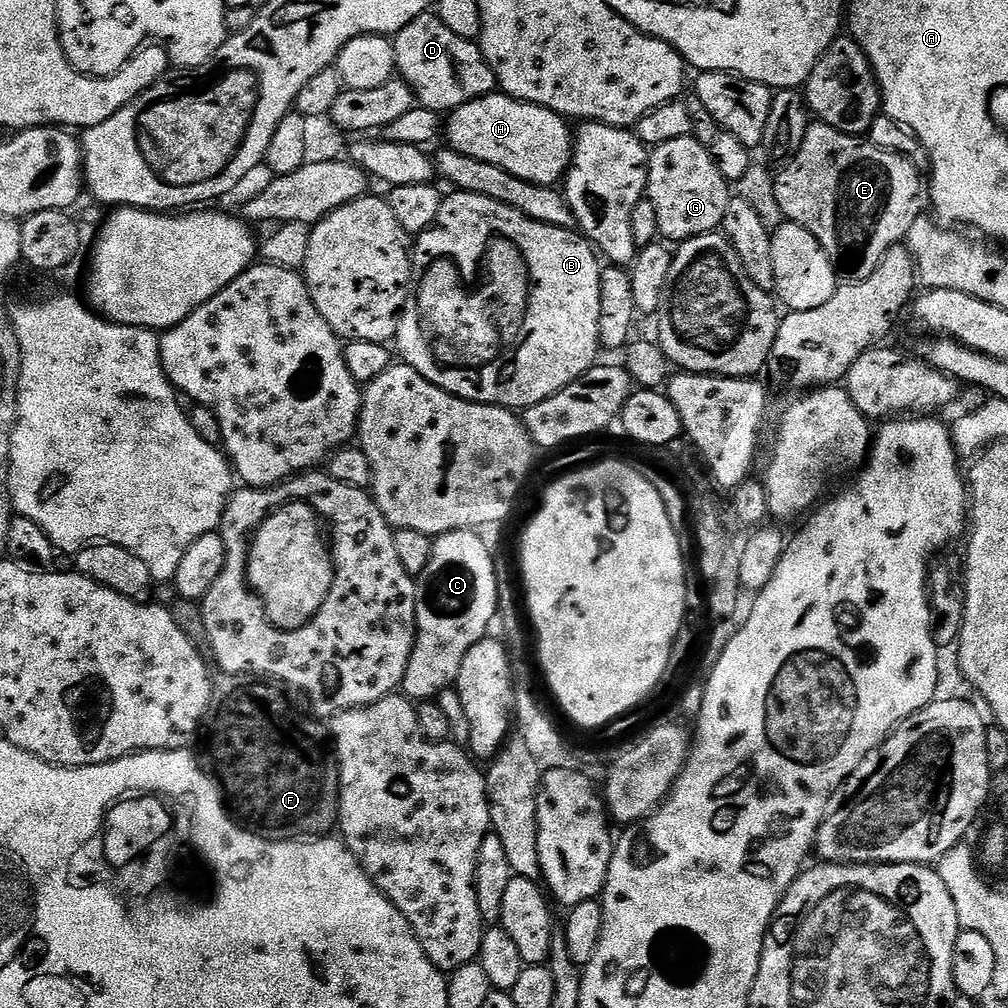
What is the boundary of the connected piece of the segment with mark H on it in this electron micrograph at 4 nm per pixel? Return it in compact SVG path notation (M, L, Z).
M493 94L466 102L461 108L452 109L446 120L446 144L455 152L478 158L478 162L490 162L490 166L498 166L506 170L506 174L514 174L514 178L551 188L567 177L572 166L574 132L573 129L568 129L568 124L569 121L565 117L549 108L527 104L525 100L516 100L513 96Z

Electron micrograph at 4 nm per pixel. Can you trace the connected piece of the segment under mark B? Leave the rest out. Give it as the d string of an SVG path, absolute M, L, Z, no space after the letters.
M459 190L451 194L445 195L442 210L438 210L436 223L414 240L412 287L404 304L404 310L400 314L400 325L394 341L399 359L414 370L418 370L422 378L426 378L434 386L438 386L443 392L449 392L459 400L468 400L472 404L495 404L498 408L509 410L525 410L562 391L597 363L596 351L601 351L602 348L600 343L602 264L598 259L597 249L579 231L543 224L494 198Z

